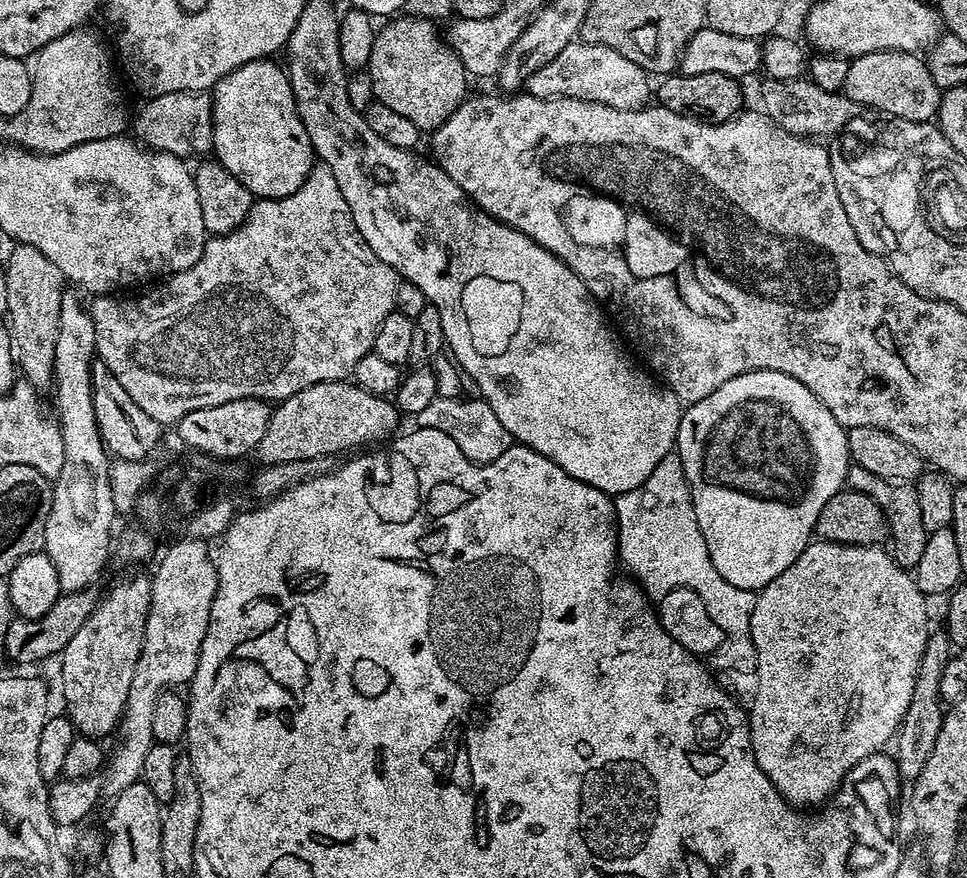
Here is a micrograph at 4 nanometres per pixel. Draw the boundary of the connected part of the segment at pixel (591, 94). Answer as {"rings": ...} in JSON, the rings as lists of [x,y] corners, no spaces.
{"rings":[[[571,42],[527,77],[526,88],[531,95],[545,98],[573,96],[611,108],[647,108],[654,96],[653,85],[648,85],[648,76],[645,68],[618,54],[618,50],[601,44]]]}

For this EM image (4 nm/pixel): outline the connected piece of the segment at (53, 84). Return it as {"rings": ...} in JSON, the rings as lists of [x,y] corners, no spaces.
{"rings":[[[84,31],[62,34],[35,53],[28,105],[18,115],[3,121],[4,132],[13,145],[47,154],[125,131],[124,108],[112,81],[108,52],[94,33]]]}

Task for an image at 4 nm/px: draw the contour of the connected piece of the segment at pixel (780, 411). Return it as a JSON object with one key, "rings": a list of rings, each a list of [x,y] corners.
{"rings":[[[747,372],[714,390],[710,398],[702,398],[696,404],[687,405],[680,417],[675,451],[684,467],[692,491],[692,502],[696,505],[698,526],[706,538],[706,546],[714,566],[722,574],[722,578],[726,578],[734,586],[749,590],[766,587],[774,578],[778,578],[778,574],[782,574],[782,570],[786,570],[786,566],[790,566],[790,562],[798,558],[798,554],[802,554],[804,547],[813,539],[818,514],[821,513],[826,502],[845,487],[850,465],[848,433],[844,425],[837,422],[834,414],[830,414],[826,405],[805,384],[781,372]]]}

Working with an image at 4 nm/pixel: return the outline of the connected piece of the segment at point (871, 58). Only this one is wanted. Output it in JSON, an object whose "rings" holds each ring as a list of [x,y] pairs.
{"rings":[[[871,52],[855,57],[848,65],[843,95],[853,105],[865,104],[897,120],[931,121],[940,111],[942,90],[934,82],[927,63],[910,52]]]}

